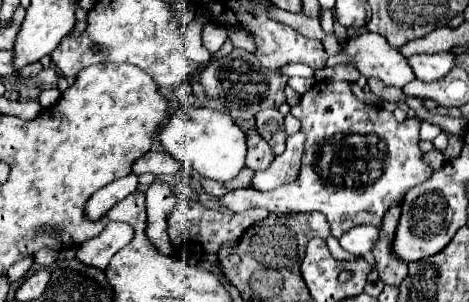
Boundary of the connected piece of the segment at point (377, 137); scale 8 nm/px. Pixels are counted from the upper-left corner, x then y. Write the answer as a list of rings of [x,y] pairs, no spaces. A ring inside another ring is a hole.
[[[315,82],[299,104],[291,108],[291,114],[301,122],[301,132],[305,134],[305,154],[297,180],[269,192],[253,188],[231,190],[219,198],[223,210],[235,214],[249,208],[267,208],[273,214],[317,210],[327,216],[331,234],[341,238],[357,224],[378,227],[393,202],[403,200],[409,188],[433,174],[421,160],[419,122],[413,118],[395,122],[393,112],[359,102],[349,82]]]

